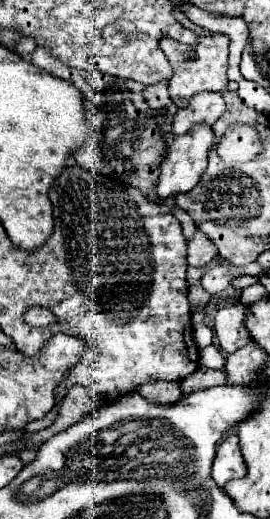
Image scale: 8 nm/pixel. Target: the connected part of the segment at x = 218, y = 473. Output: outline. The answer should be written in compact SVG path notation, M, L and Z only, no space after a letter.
M230 434L228 438L222 440L222 444L218 444L214 466L212 466L212 478L218 486L224 486L228 480L240 478L244 474L246 474L246 466L238 446L238 438L236 434Z

